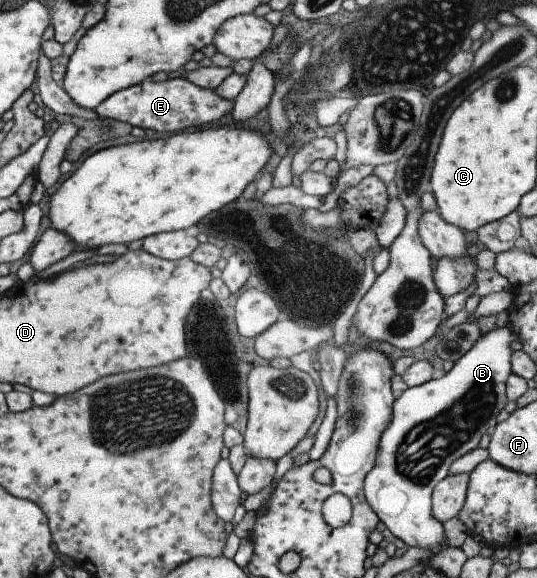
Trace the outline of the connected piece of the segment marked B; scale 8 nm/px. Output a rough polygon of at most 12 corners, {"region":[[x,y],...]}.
{"region":[[508,326],[395,395],[363,494],[392,538],[446,547],[431,492],[507,402]]}

